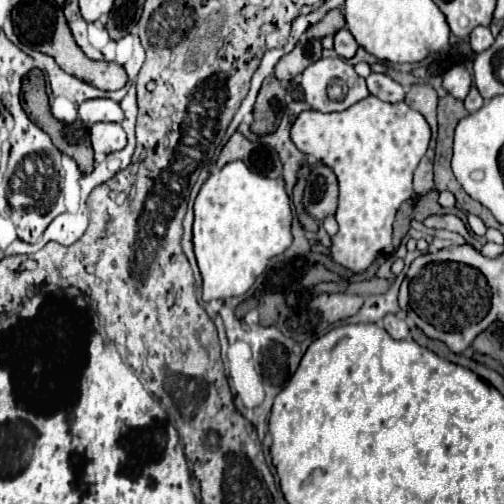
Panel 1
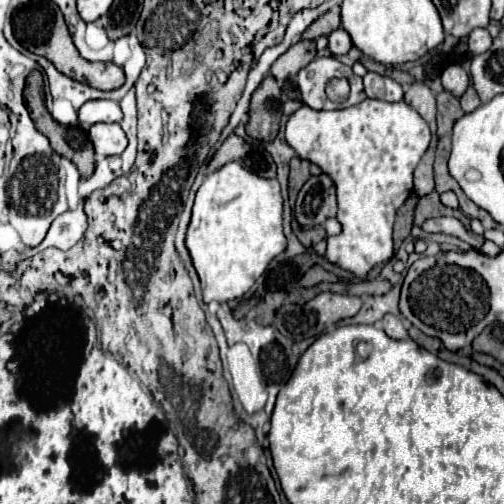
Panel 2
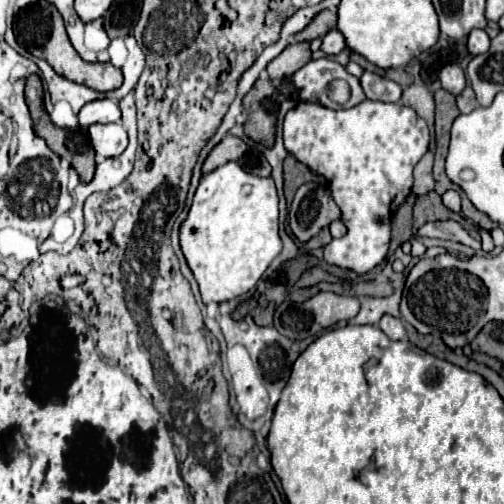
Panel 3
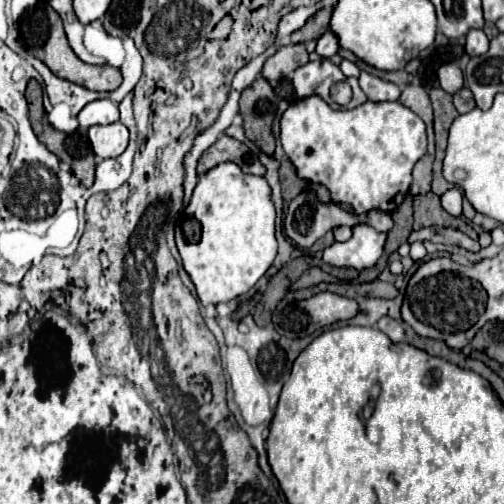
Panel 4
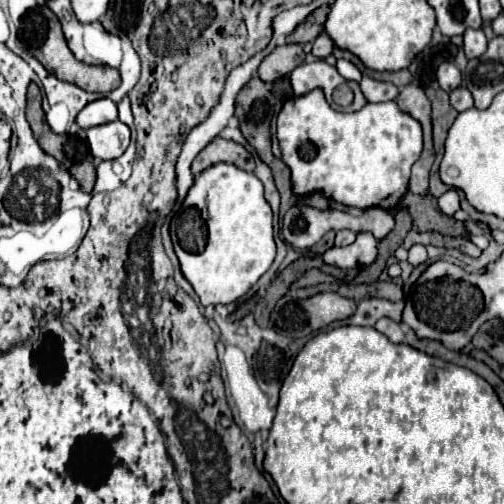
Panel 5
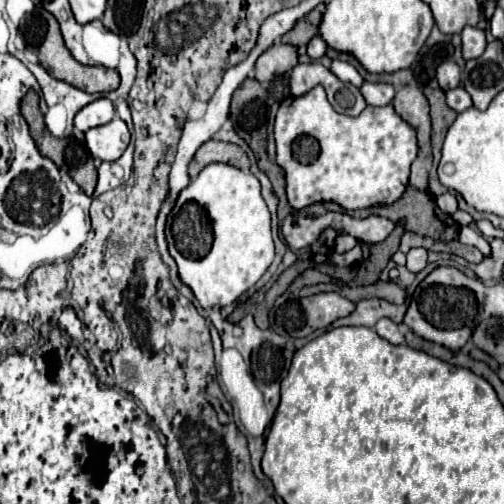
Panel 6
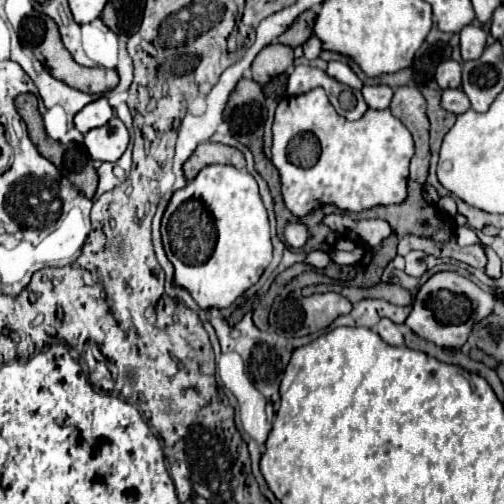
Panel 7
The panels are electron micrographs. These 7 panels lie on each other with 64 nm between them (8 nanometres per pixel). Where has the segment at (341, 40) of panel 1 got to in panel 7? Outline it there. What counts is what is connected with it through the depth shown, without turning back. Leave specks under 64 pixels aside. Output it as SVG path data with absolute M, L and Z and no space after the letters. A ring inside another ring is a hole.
M310 36L310 38L306 40L306 44L304 44L304 58L314 60L314 58L320 56L320 52L322 52L322 44L320 44L320 40L318 40L316 36Z

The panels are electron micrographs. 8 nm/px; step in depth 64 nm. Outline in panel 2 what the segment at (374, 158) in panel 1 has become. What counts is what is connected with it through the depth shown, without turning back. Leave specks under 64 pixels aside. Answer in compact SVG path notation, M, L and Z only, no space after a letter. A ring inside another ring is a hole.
M370 100L344 108L344 110L314 110L310 106L298 108L286 122L286 142L294 152L314 162L328 174L336 186L338 196L338 218L342 216L342 234L327 239L326 260L338 264L356 276L366 276L376 264L388 262L392 258L392 224L396 210L412 192L412 172L430 144L430 128L424 118L404 102L382 102Z

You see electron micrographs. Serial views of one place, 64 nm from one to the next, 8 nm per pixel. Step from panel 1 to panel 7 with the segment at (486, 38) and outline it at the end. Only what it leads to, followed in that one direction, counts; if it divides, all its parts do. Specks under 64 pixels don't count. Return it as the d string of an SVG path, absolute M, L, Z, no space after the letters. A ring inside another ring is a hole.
M466 26L460 32L460 52L462 52L462 60L478 60L480 54L484 52L486 46L486 38L488 34L480 28L480 26Z

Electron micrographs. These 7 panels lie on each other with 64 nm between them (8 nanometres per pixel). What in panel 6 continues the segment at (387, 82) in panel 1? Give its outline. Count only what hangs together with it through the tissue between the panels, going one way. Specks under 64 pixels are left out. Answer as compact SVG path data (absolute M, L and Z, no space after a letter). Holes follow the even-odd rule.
M364 82L362 84L362 96L370 106L388 106L394 98L394 88L390 84L372 84Z

